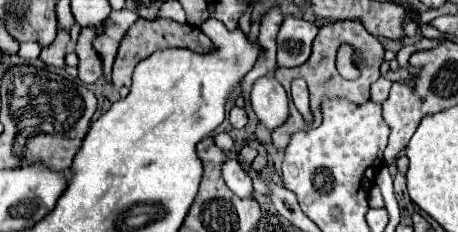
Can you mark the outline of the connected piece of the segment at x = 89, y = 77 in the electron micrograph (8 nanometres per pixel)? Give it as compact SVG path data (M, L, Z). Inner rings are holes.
M84 27L80 31L78 43L76 43L76 55L78 55L78 77L84 83L94 83L96 79L102 77L102 61L96 55L96 51L92 49L92 37L96 37L100 29L98 27Z

